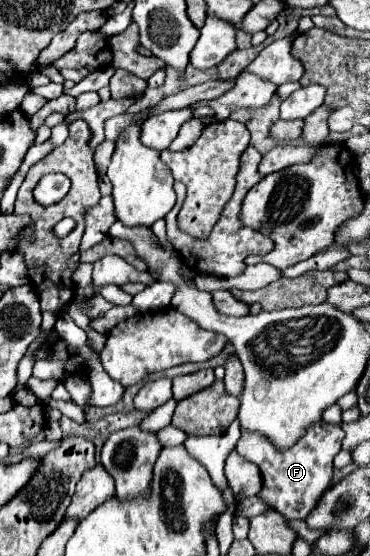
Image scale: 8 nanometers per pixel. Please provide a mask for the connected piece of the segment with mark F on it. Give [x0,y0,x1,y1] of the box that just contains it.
[236,420,344,520]

